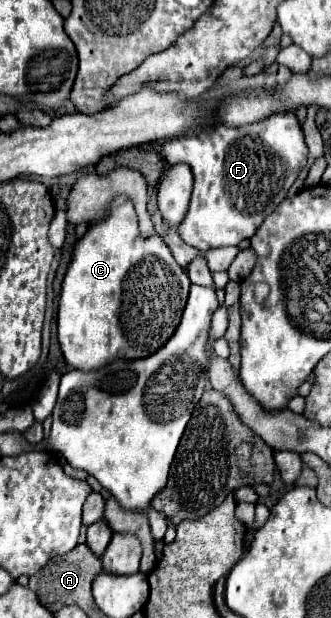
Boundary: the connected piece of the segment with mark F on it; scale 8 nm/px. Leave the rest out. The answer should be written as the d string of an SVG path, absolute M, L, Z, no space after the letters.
M274 114L274 118L266 118L250 126L226 128L222 124L216 124L198 134L172 138L164 142L162 154L170 166L188 164L194 174L194 192L190 200L190 210L182 226L176 228L176 232L186 244L194 246L196 250L204 254L220 246L238 246L242 240L254 236L254 232L260 228L264 218L272 214L278 208L278 204L286 198L298 172L306 164L308 148L304 144L304 134L302 134L302 128L296 116L294 114Z

